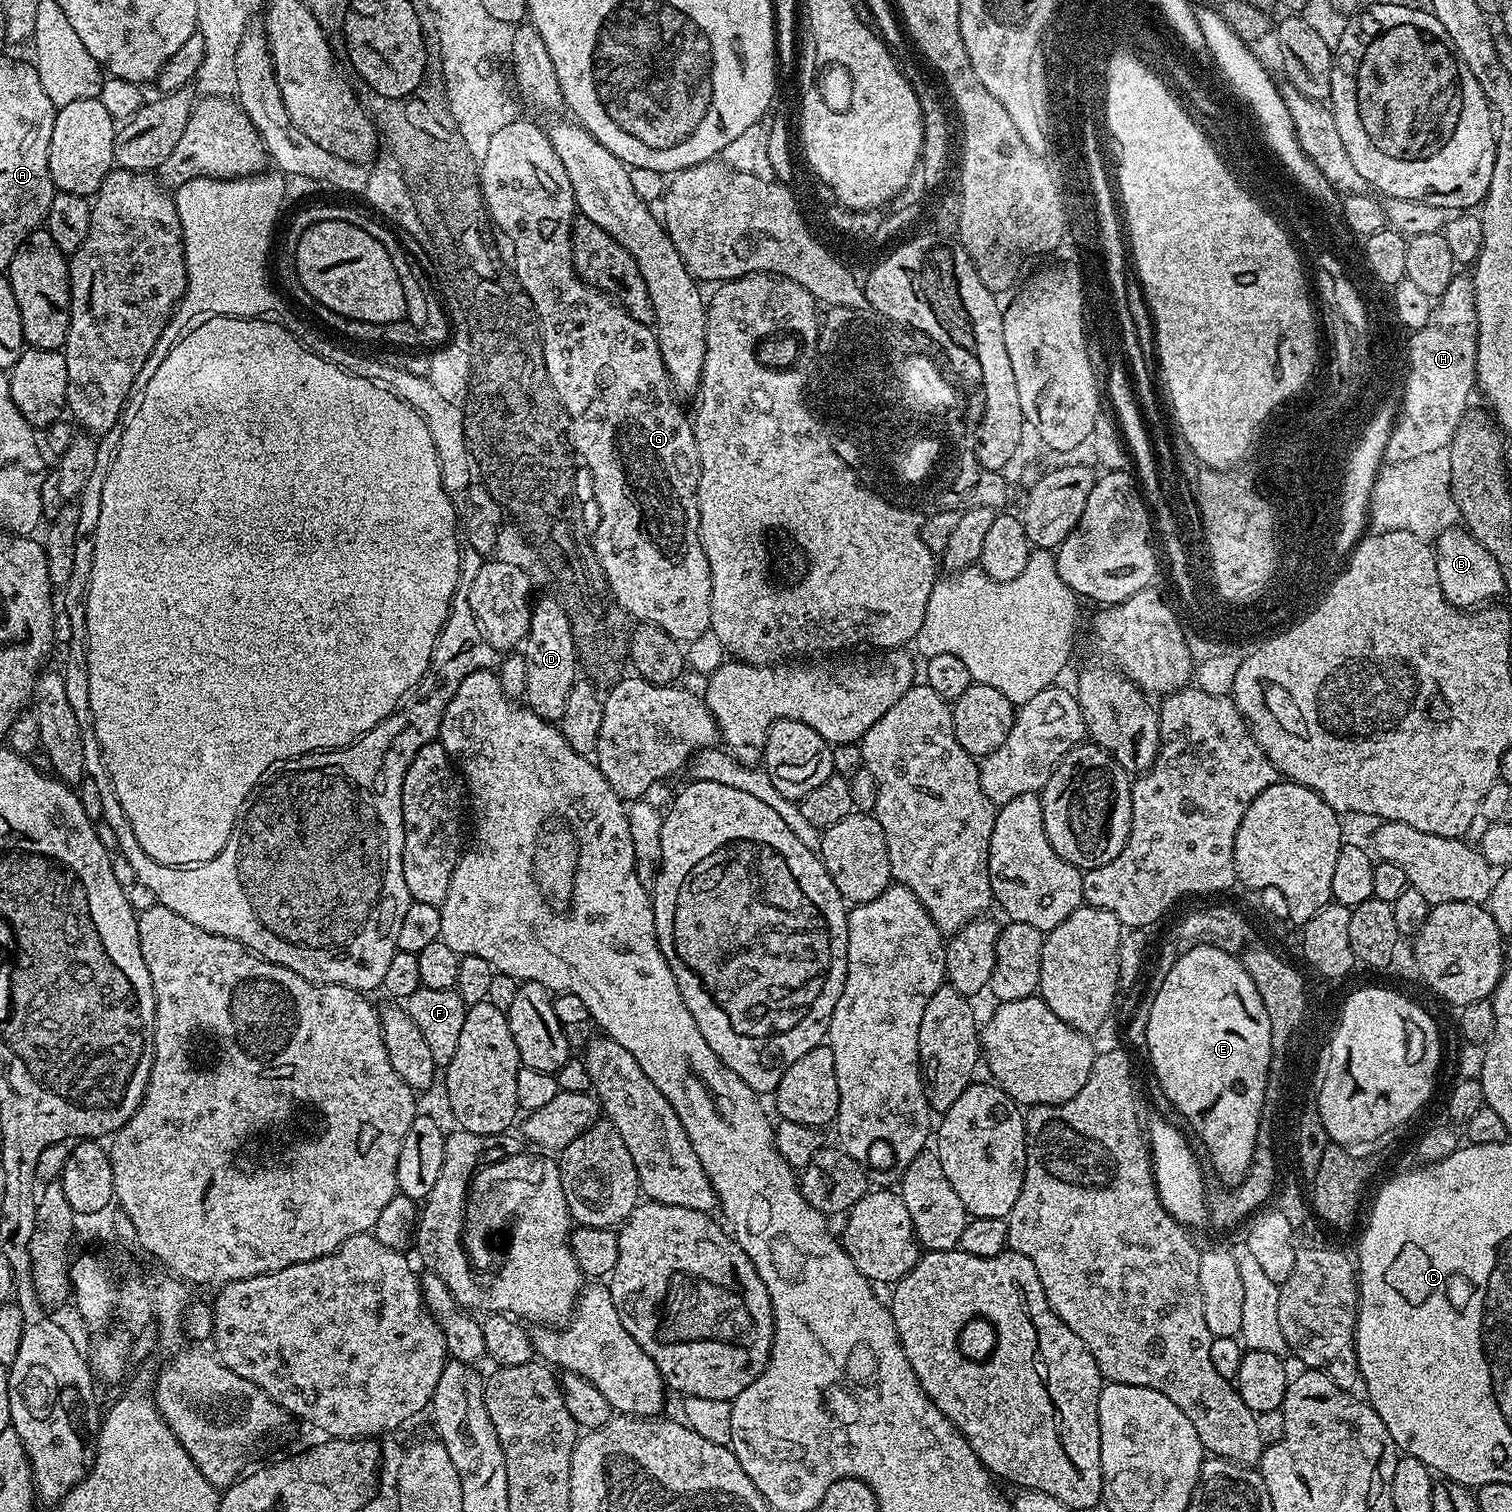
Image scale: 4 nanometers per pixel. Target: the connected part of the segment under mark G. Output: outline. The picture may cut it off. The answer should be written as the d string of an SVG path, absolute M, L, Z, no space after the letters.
M527 118L513 122L492 140L489 150L482 153L480 164L480 189L488 195L488 204L492 204L492 212L496 212L496 220L508 228L508 236L516 240L516 260L520 260L520 276L524 276L524 284L528 284L528 292L532 292L532 300L540 304L540 313L544 315L544 326L540 330L540 340L546 346L544 361L552 373L556 388L564 397L564 403L572 412L573 428L575 429L576 445L580 452L587 456L592 471L596 473L596 492L600 492L600 508L604 508L604 528L600 528L600 556L604 556L604 568L608 568L608 576L612 576L612 588L616 588L616 596L620 596L620 605L625 604L636 612L636 622L653 624L675 640L687 642L698 638L698 634L709 631L710 622L710 594L712 593L712 579L710 578L710 562L706 562L706 554L702 550L700 541L700 519L698 518L698 478L700 477L700 459L696 445L696 430L693 421L680 409L677 393L672 387L672 381L666 374L666 366L662 362L662 354L658 350L655 331L649 325L638 322L606 292L599 292L591 288L580 279L576 267L572 265L572 222L578 215L574 186L568 184L566 169L562 167L562 158L554 154L554 146L550 142L547 131L536 124L531 124Z

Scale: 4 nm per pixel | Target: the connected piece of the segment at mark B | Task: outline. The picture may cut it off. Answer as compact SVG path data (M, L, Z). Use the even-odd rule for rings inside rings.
M1455 526L1444 530L1434 541L1434 551L1442 594L1455 608L1472 610L1495 601L1492 599L1503 593L1502 570L1498 570L1494 554L1490 554L1490 550L1482 546L1482 542L1474 539L1467 528Z

